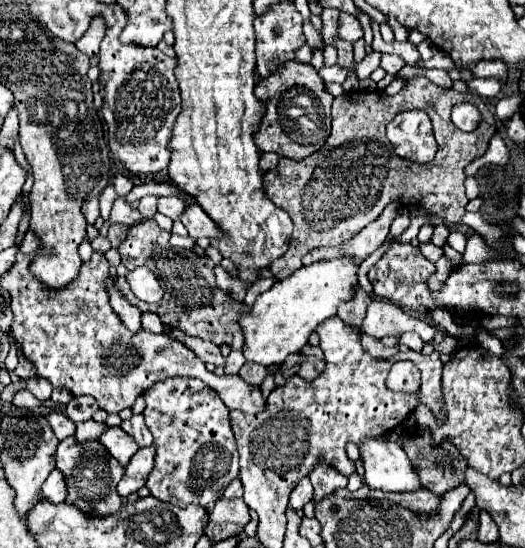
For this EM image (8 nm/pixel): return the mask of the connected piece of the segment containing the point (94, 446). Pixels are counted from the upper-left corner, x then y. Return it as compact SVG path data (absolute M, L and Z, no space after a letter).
M76 436L64 438L56 448L56 468L66 478L66 504L78 506L84 514L116 514L122 508L122 498L116 490L122 480L122 466L106 454L106 448L98 440L78 442Z

